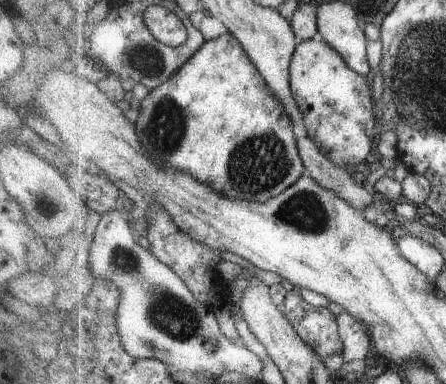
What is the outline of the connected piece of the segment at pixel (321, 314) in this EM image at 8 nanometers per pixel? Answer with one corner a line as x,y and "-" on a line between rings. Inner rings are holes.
299,290
288,291
283,312
288,316
297,334
325,360
327,356
342,354
344,340
338,318
327,307
315,307
301,298

